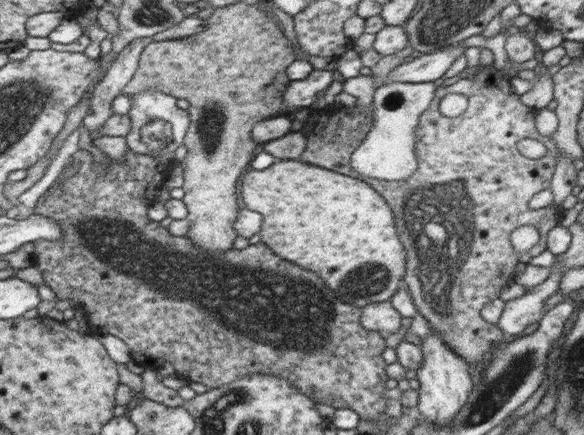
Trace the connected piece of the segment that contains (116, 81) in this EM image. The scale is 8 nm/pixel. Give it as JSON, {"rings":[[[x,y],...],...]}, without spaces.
{"rings":[[[152,37],[134,39],[116,55],[104,77],[97,83],[89,98],[88,111],[84,114],[83,123],[88,128],[91,138],[99,138],[101,127],[113,115],[112,103],[122,89],[132,79],[138,69],[140,54],[153,42]]]}

